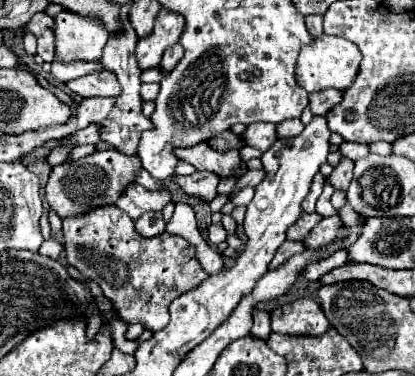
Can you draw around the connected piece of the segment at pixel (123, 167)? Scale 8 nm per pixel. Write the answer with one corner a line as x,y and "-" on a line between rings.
115,149
97,151
73,163
61,163
51,169
51,177
45,187
47,203
59,213
59,217
83,215
101,205
113,205
119,199
121,191
135,181
139,169
141,163
137,157
127,157

